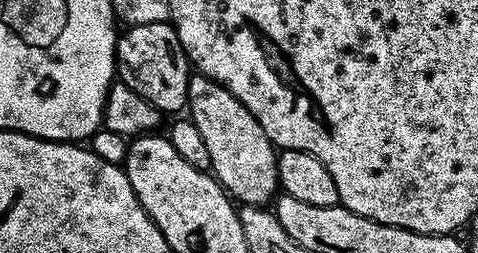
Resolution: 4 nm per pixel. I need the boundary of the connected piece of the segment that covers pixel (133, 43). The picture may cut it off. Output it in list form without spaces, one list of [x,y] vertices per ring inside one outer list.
[[[170,22],[131,25],[115,41],[115,65],[118,82],[133,93],[145,97],[161,113],[184,110],[193,68]]]

